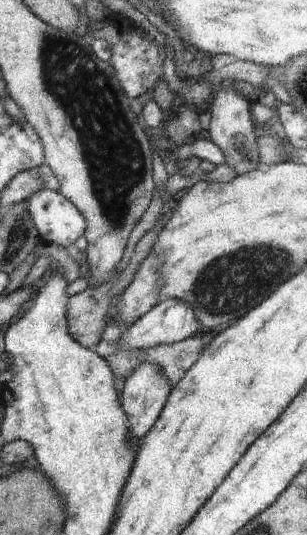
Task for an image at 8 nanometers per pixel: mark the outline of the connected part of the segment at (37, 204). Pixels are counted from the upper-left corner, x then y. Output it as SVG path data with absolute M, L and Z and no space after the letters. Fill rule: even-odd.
M40 191L28 199L28 204L42 242L65 247L83 236L86 218L61 192Z

